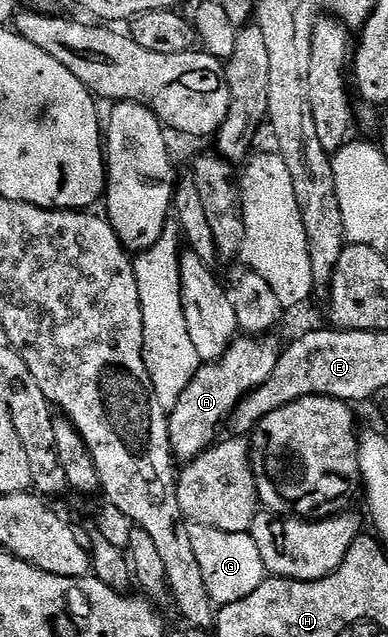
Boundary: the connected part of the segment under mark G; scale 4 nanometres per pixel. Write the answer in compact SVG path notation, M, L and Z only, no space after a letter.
M190 525L189 535L191 548L195 548L199 568L203 571L207 592L218 607L235 604L235 600L251 596L251 592L255 592L255 588L259 588L259 584L265 582L267 571L263 564L263 556L259 556L259 548L255 548L252 533L236 534L223 532L219 528Z

